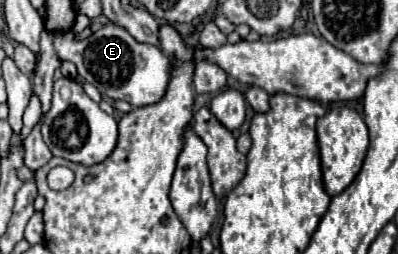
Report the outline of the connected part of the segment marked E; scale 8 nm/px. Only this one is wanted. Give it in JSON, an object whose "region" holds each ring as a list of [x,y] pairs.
{"region":[[[111,22],[81,42],[77,42],[71,32],[57,34],[53,46],[57,56],[61,60],[71,60],[77,66],[79,76],[93,84],[103,98],[127,100],[137,108],[153,104],[165,94],[171,72],[171,58],[155,46],[135,42],[123,28]]]}

